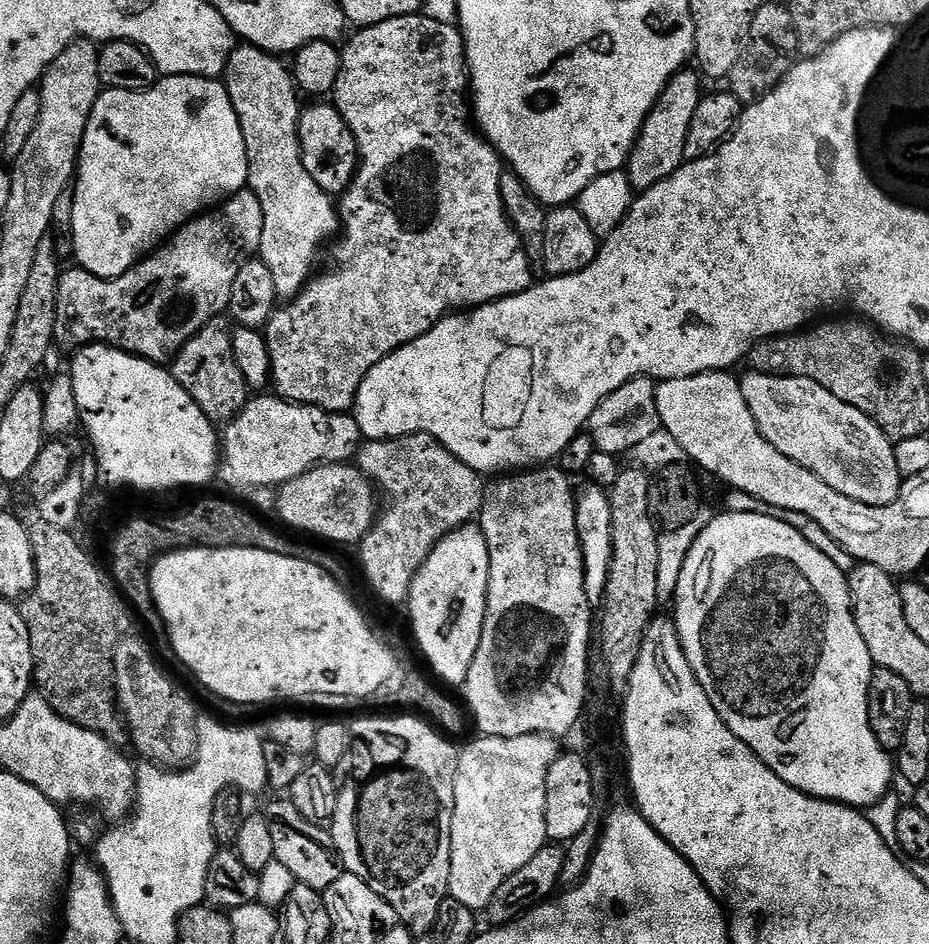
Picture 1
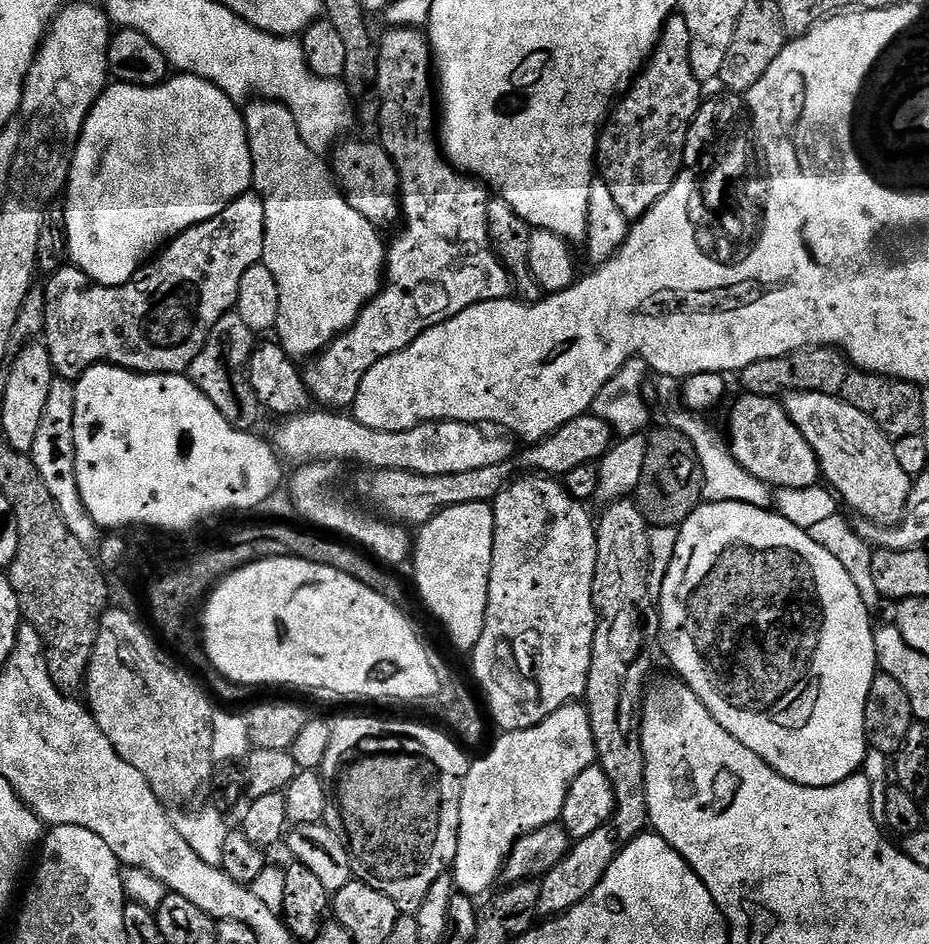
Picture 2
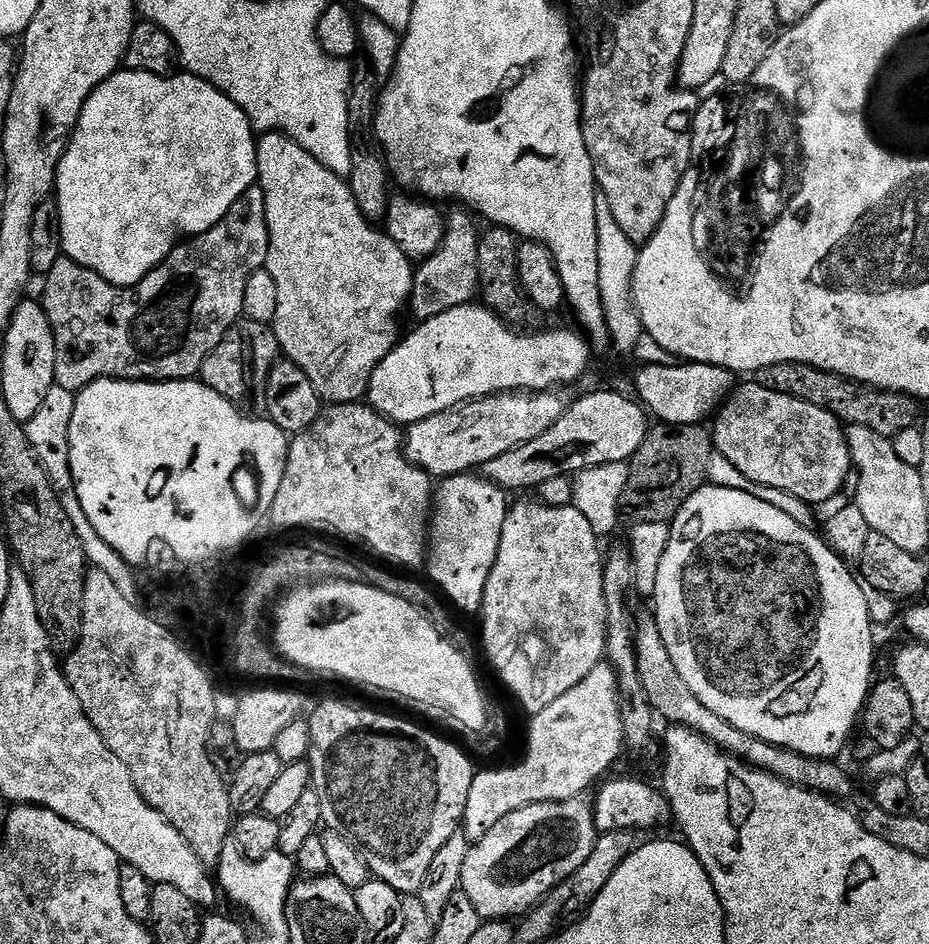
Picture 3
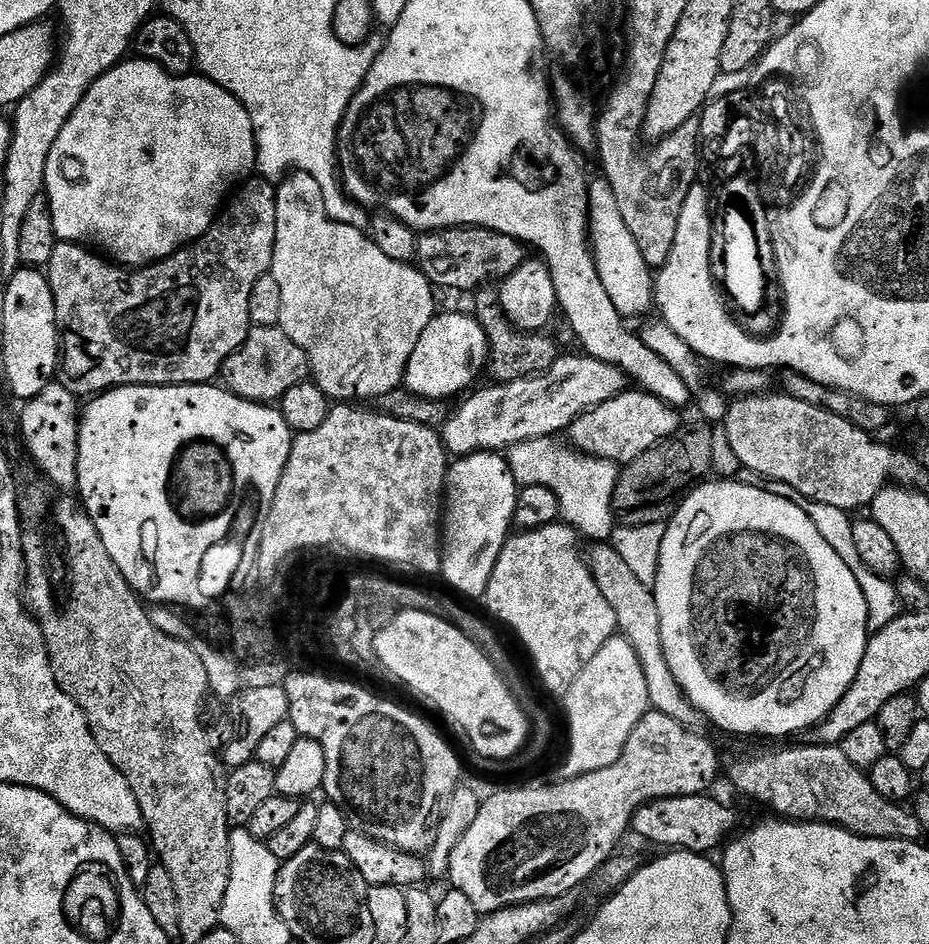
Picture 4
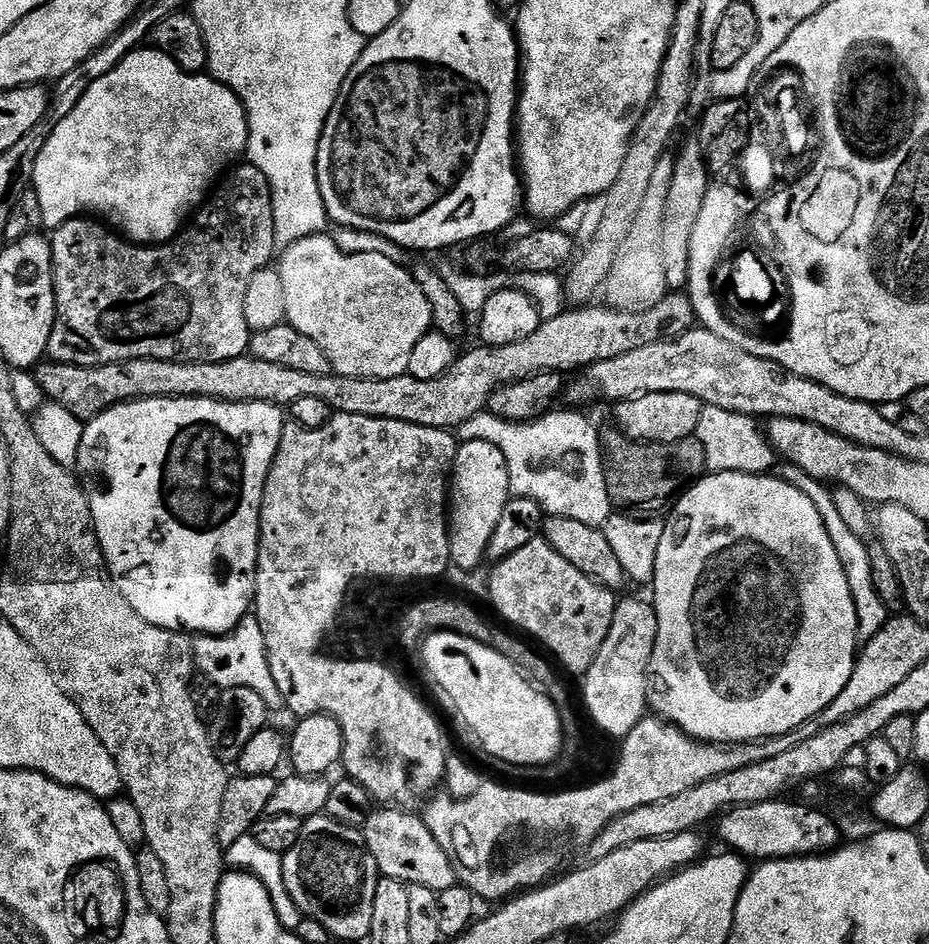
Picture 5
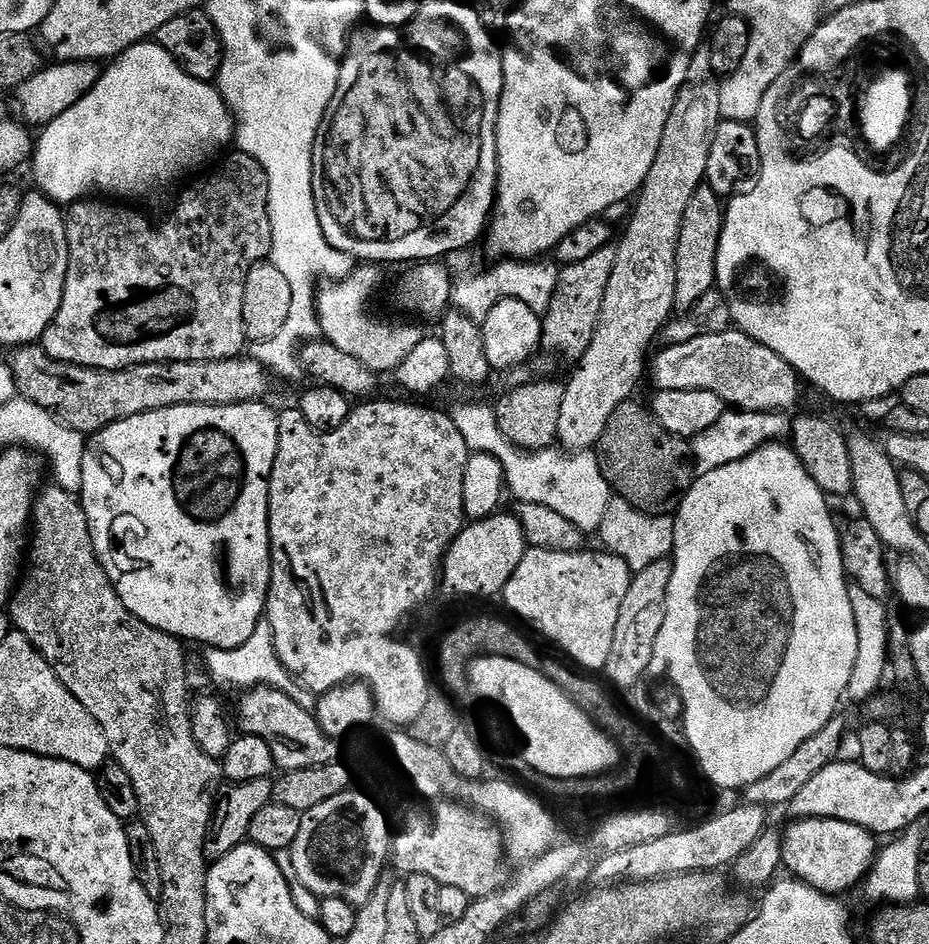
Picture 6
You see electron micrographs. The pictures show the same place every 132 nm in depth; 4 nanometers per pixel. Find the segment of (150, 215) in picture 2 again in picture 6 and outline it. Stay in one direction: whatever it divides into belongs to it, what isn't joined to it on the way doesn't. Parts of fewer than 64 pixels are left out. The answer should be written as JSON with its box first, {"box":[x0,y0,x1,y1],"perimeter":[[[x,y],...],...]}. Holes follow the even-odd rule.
{"box":[30,42,234,206],"perimeter":[[[145,42],[130,46],[120,56],[115,57],[101,71],[100,81],[77,104],[70,106],[70,110],[66,110],[58,118],[54,118],[54,122],[43,125],[41,132],[44,133],[38,136],[38,139],[35,141],[34,151],[30,157],[32,172],[36,175],[35,187],[43,192],[44,195],[56,201],[57,204],[71,206],[78,200],[92,198],[97,194],[104,198],[148,196],[151,192],[156,192],[159,188],[164,188],[167,184],[172,184],[175,180],[182,179],[187,172],[192,172],[195,168],[202,167],[207,160],[214,159],[227,144],[231,145],[233,143],[234,121],[232,111],[226,106],[219,87],[215,83],[199,80],[190,74],[186,74],[186,70],[182,70],[182,66],[178,66],[178,62],[174,62],[174,58],[170,58],[170,54],[166,54],[166,50],[162,50],[160,44]]]}

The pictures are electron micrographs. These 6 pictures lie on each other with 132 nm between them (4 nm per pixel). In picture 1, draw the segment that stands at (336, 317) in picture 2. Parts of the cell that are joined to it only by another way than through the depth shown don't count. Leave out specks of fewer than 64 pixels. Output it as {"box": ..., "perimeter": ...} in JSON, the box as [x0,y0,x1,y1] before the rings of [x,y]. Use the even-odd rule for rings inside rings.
{"box":[222,43,342,301],"perimeter":[[[241,43],[233,47],[228,64],[222,77],[230,94],[230,102],[238,114],[238,122],[242,126],[242,138],[246,142],[246,158],[248,159],[247,187],[262,202],[262,242],[260,243],[259,259],[269,268],[274,278],[274,290],[281,301],[291,301],[292,297],[304,289],[312,279],[316,259],[320,256],[320,247],[324,240],[331,241],[341,231],[342,225],[337,205],[333,197],[310,178],[300,153],[300,113],[301,97],[298,95],[296,82],[292,78],[289,65],[284,64],[279,55],[263,52],[252,44]]]}

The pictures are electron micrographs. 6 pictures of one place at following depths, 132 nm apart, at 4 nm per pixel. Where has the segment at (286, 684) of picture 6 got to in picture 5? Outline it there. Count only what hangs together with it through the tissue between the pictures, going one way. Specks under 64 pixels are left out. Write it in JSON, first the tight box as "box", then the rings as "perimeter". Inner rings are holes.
{"box":[191,614,284,710],"perimeter":[[[249,614],[242,618],[242,622],[235,630],[225,636],[201,636],[191,637],[192,659],[195,667],[200,668],[217,684],[217,689],[249,688],[254,694],[262,697],[262,702],[270,710],[279,709],[284,699],[278,690],[278,682],[274,682],[274,674],[270,674],[270,666],[266,658],[266,642],[262,634],[262,626],[258,626],[258,618]]]}

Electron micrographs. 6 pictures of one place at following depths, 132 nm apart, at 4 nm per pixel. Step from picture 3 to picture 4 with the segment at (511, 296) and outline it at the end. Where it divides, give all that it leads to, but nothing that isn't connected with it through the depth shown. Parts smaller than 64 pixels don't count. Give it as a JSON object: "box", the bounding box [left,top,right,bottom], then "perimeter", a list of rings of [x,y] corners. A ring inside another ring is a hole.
{"box":[474,286,558,384],"perimeter":[[[484,286],[475,293],[476,309],[474,315],[488,339],[488,358],[492,380],[497,384],[514,382],[527,376],[538,376],[541,372],[554,366],[558,355],[556,344],[550,337],[540,332],[521,332],[510,322],[510,318],[502,310],[500,294],[495,287]]]}

